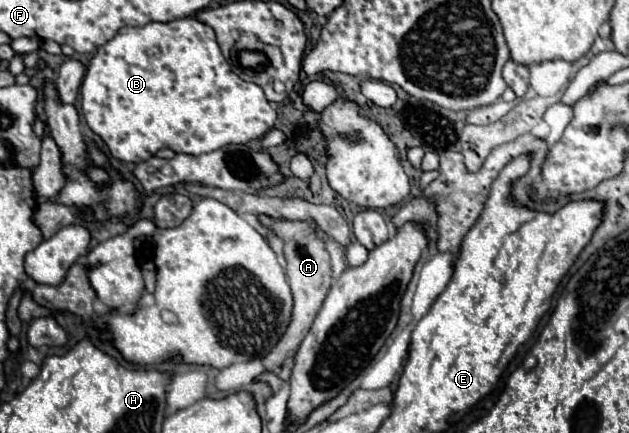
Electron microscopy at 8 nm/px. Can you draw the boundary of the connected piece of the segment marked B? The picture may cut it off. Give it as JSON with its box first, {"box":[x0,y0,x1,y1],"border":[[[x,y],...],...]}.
{"box":[81,18,277,162],"border":[[[195,18],[121,28],[113,40],[97,50],[83,80],[85,104],[81,108],[85,120],[103,138],[111,156],[123,162],[147,162],[159,148],[197,156],[227,144],[247,144],[265,136],[277,120],[277,112],[267,102],[263,90],[233,74],[217,46],[215,32]]]}

